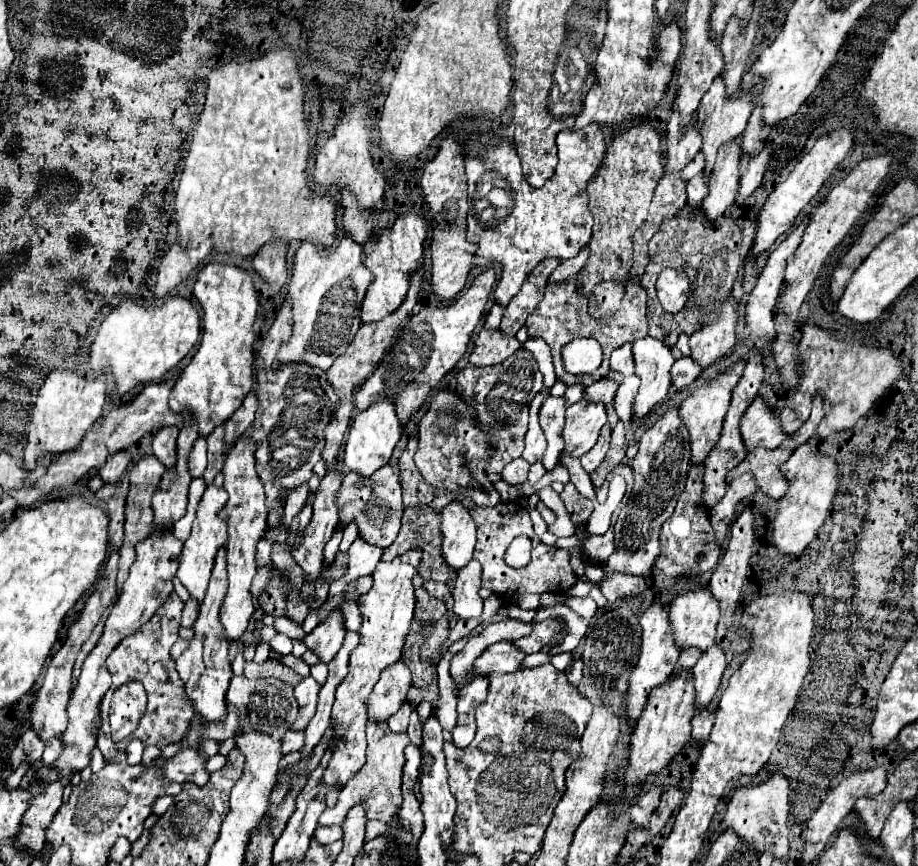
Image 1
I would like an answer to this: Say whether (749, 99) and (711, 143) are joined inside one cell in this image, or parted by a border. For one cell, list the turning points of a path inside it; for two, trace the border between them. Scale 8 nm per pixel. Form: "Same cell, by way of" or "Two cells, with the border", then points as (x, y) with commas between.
Same cell, by way of (725, 116)

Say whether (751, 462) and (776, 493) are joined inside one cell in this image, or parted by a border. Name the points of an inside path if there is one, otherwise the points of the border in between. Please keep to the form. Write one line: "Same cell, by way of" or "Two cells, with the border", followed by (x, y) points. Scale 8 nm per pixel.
Same cell, by way of (765, 475)

